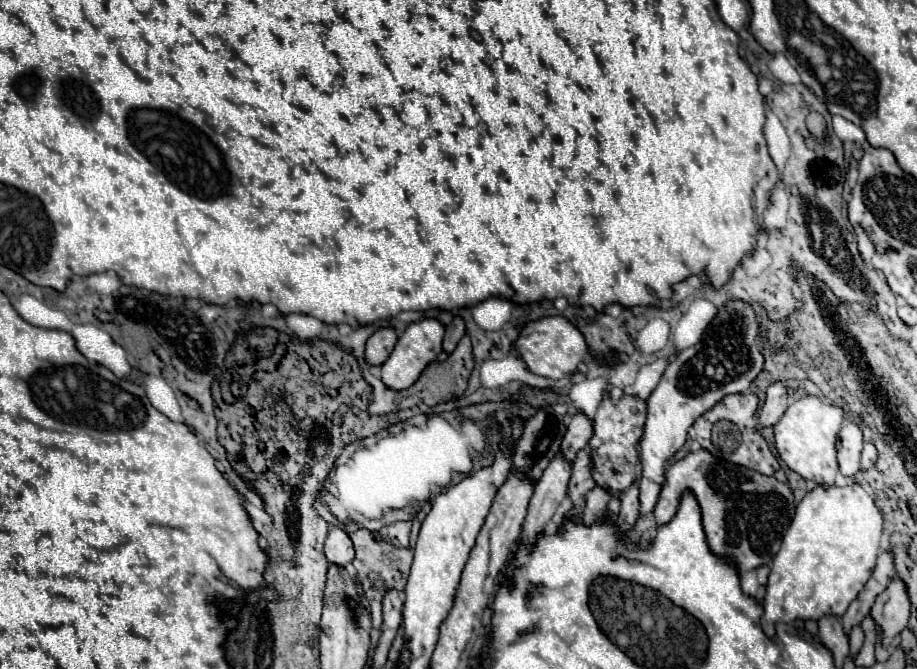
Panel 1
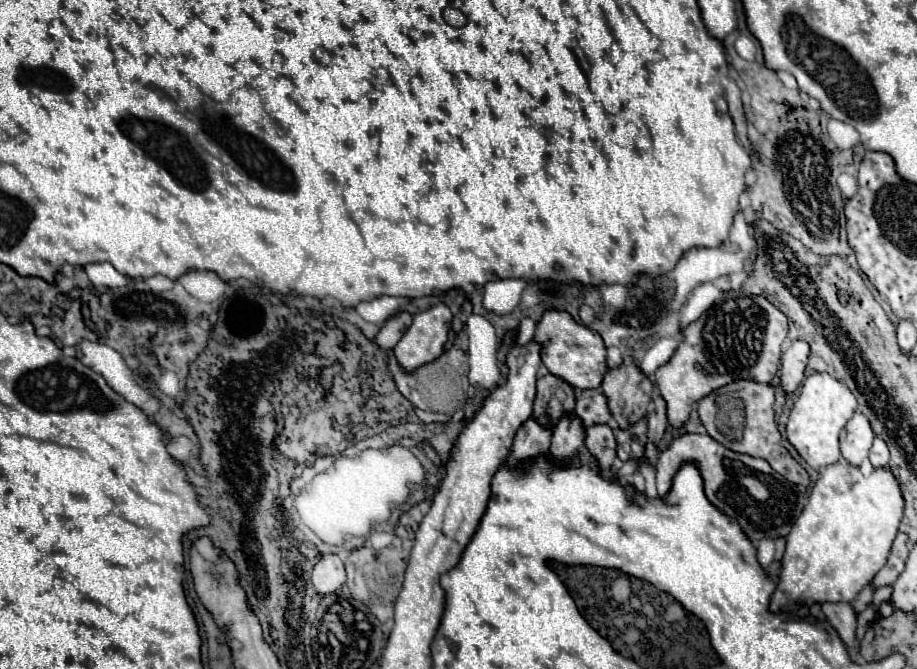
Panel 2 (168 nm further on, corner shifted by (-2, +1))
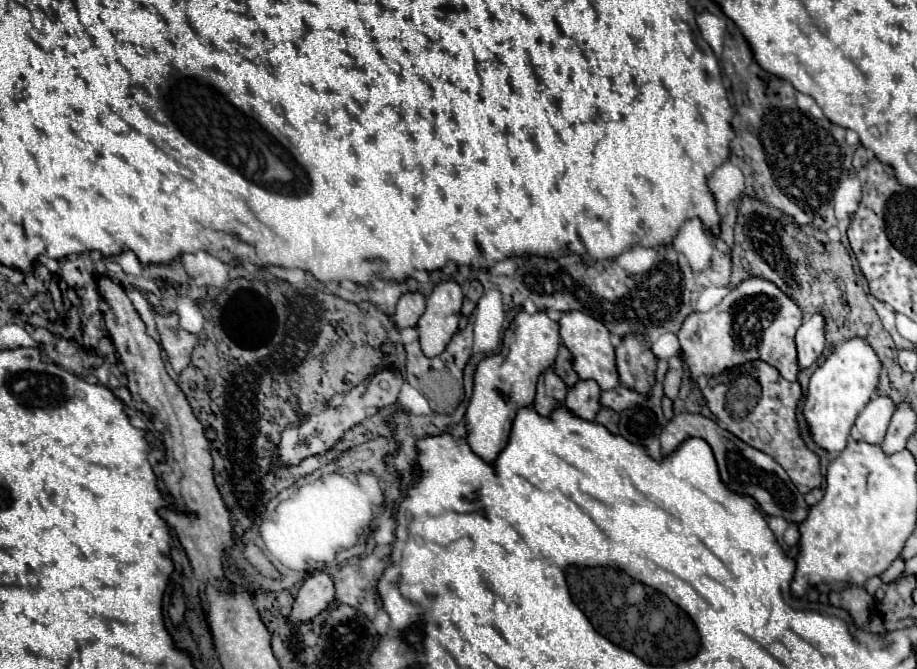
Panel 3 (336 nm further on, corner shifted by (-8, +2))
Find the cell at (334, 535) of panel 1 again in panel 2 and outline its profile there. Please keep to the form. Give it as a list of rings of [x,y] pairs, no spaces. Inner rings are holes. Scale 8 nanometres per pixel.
[[[338,554],[320,556],[312,572],[312,582],[316,592],[320,592],[322,596],[338,592],[346,582],[346,566],[342,558]]]

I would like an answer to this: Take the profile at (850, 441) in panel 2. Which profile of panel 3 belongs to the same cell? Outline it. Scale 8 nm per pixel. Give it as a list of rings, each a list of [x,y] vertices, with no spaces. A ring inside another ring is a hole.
[[[878,395],[878,397],[870,399],[870,403],[864,407],[864,411],[858,415],[858,419],[852,427],[852,437],[856,441],[880,445],[884,441],[884,433],[888,429],[894,409],[896,407],[890,397]]]

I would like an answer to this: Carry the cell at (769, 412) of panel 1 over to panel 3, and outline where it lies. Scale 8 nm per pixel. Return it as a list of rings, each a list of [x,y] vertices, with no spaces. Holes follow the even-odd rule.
[[[814,313],[804,319],[802,327],[796,333],[796,347],[798,347],[798,365],[800,369],[810,367],[820,355],[826,345],[824,339],[824,315]]]

